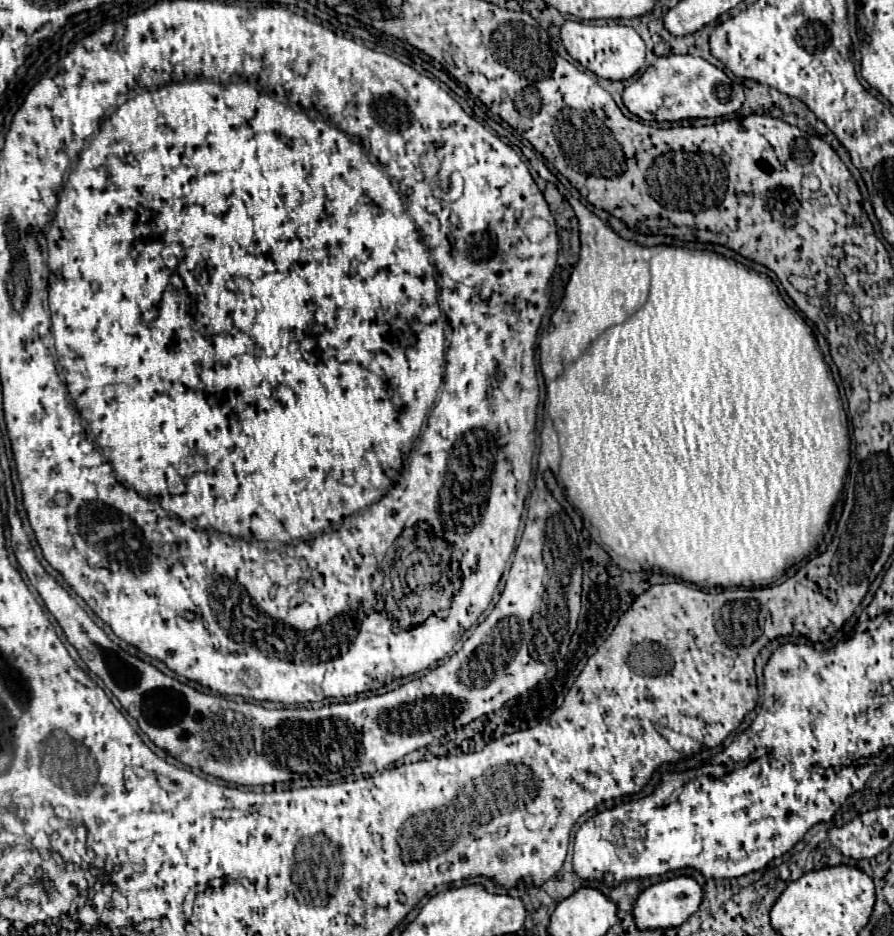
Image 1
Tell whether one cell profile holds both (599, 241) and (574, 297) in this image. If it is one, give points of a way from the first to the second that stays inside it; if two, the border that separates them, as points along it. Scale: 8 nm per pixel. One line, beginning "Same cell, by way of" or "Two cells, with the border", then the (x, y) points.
Same cell, by way of (585, 283)

